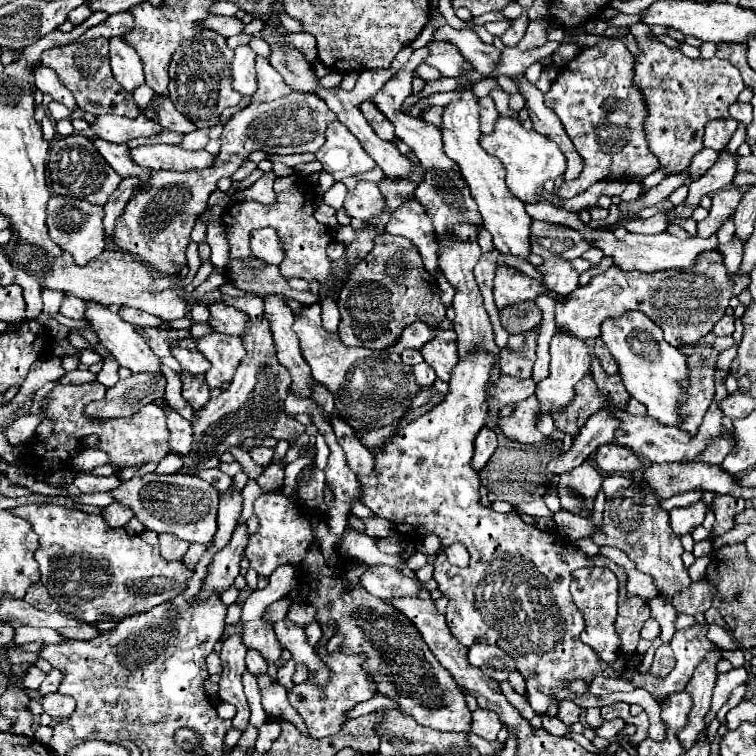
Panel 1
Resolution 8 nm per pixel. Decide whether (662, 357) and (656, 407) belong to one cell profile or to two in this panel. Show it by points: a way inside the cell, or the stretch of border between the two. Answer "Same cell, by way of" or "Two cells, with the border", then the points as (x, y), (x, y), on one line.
Same cell, by way of (663, 385)

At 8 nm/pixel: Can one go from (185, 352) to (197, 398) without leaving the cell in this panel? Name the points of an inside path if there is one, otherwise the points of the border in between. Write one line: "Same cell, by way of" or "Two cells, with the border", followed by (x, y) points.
Two cells, with the border (183, 371), (189, 372), (189, 374), (193, 374), (193, 376), (205, 375)

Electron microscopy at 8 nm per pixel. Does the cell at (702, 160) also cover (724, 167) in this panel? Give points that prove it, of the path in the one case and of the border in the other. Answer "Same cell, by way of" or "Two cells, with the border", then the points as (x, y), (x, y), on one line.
Two cells, with the border (692, 180), (698, 180), (709, 168), (713, 167), (713, 164), (717, 161), (718, 153)

